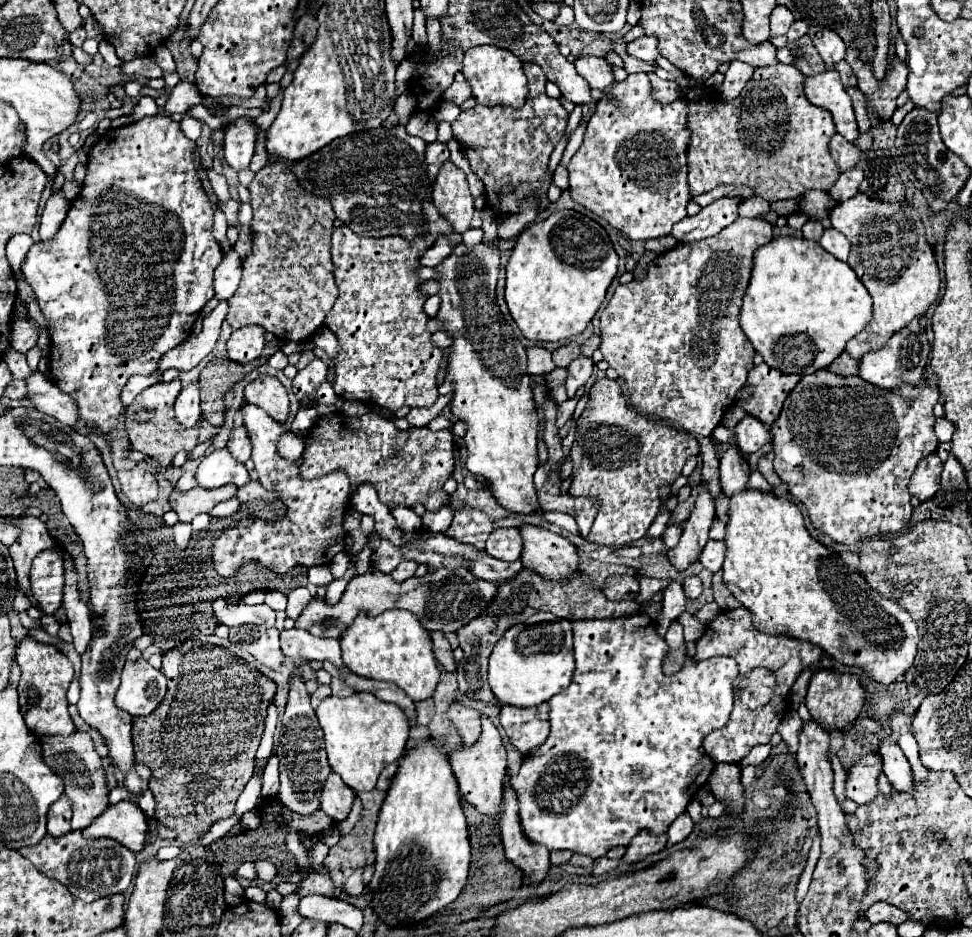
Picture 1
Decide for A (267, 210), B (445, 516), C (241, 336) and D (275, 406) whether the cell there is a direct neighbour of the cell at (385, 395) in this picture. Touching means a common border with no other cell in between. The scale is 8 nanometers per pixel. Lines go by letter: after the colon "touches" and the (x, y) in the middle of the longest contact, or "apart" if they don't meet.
A: touches (334, 276)
B: apart
C: apart
D: apart

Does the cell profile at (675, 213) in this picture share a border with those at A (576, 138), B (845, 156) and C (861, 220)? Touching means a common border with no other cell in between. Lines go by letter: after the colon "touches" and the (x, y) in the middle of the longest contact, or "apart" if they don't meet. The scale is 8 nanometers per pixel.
A: touches (580, 144)
B: apart
C: apart

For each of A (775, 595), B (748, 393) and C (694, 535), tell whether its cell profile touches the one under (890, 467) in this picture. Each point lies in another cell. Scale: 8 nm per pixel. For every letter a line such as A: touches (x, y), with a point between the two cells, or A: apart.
A: touches (796, 501)
B: touches (784, 402)
C: apart

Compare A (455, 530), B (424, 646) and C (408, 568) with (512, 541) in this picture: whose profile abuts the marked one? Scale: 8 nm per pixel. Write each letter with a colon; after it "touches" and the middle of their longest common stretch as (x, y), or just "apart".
A: touches (486, 540)
B: apart
C: apart

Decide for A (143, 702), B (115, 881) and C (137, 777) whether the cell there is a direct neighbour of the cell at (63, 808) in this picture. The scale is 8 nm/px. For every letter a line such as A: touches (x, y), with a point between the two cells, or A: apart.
A: apart
B: touches (59, 835)
C: apart

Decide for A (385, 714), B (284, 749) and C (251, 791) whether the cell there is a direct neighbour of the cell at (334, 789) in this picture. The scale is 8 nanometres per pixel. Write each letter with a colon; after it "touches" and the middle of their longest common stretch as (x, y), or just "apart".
A: touches (344, 781)
B: touches (323, 789)
C: apart

